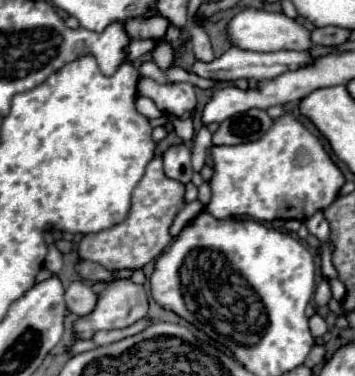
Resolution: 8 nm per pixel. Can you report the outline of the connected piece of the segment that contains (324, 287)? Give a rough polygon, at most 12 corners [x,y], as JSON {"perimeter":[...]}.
{"perimeter":[[324,278],[317,286],[314,300],[323,307],[332,298],[328,280]]}

